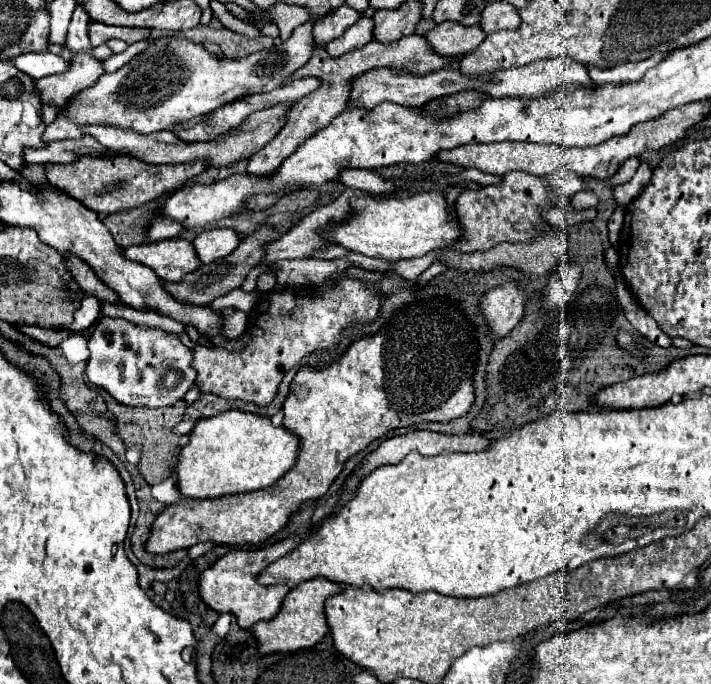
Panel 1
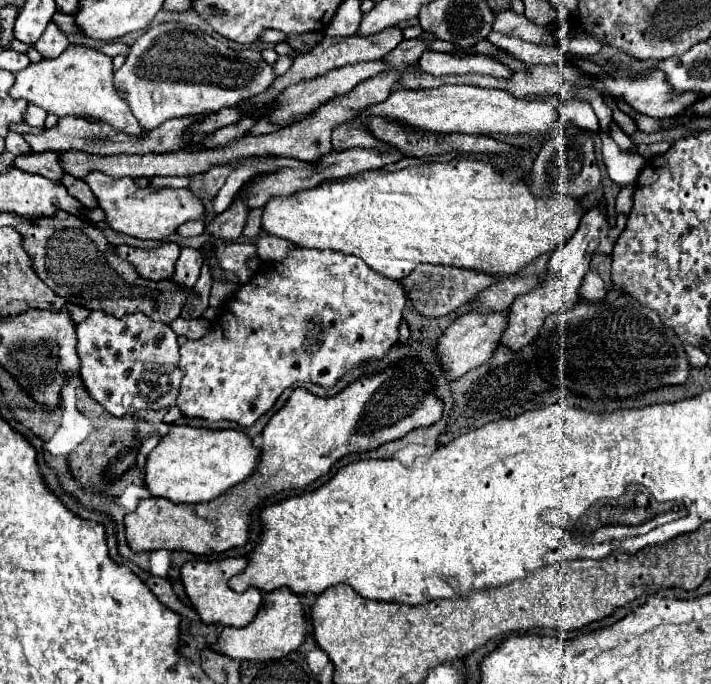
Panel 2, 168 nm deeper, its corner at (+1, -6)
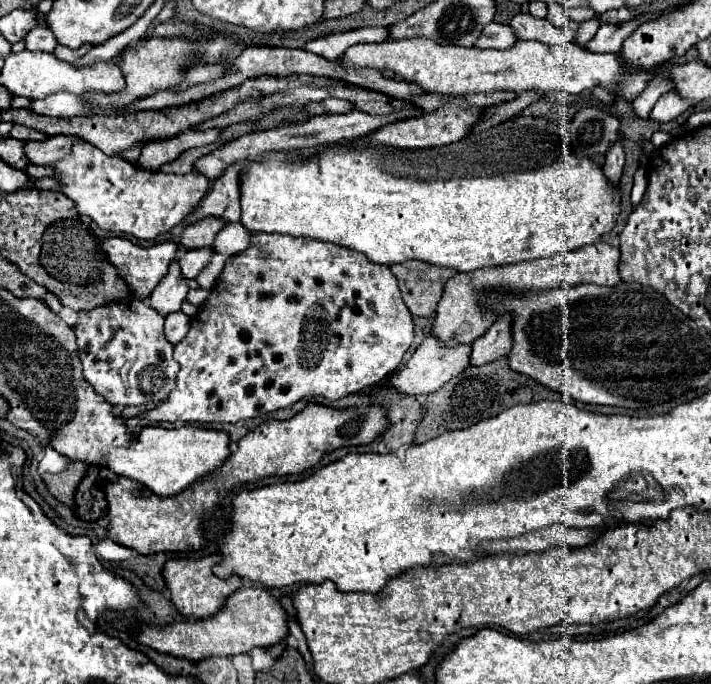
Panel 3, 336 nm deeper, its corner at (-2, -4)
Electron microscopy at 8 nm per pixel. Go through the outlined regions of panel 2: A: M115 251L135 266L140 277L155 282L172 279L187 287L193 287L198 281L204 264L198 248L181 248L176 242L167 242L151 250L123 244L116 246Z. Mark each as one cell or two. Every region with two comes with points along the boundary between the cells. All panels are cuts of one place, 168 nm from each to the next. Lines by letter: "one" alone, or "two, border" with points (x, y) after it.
A: two, border (182, 248), (174, 265), (172, 278)

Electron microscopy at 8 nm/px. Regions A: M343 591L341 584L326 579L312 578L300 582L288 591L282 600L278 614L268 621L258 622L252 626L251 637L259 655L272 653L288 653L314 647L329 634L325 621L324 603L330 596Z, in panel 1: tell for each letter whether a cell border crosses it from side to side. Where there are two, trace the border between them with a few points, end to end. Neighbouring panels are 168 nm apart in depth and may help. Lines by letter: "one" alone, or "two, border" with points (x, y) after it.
A: one

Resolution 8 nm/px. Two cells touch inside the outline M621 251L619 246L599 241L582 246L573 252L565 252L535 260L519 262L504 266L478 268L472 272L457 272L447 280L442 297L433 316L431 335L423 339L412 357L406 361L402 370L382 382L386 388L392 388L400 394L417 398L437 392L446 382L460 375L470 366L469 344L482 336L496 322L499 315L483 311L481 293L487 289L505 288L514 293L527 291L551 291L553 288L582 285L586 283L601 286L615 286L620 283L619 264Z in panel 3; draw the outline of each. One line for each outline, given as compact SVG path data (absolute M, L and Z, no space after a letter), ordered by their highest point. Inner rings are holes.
M599 241L582 246L573 252L565 252L535 260L519 262L504 266L478 268L472 272L457 272L447 280L442 297L433 316L431 336L439 345L452 347L457 344L470 344L482 336L496 322L499 315L483 311L481 293L487 289L505 288L514 293L527 291L551 291L553 288L582 285L586 283L601 286L615 286L620 283L619 264L621 251L619 246Z
M429 335L423 339L412 357L406 361L406 366L385 378L382 384L400 394L408 394L408 396L417 398L437 392L442 385L460 375L467 366L470 366L470 350L468 344L457 344L452 347L441 346L438 340Z

